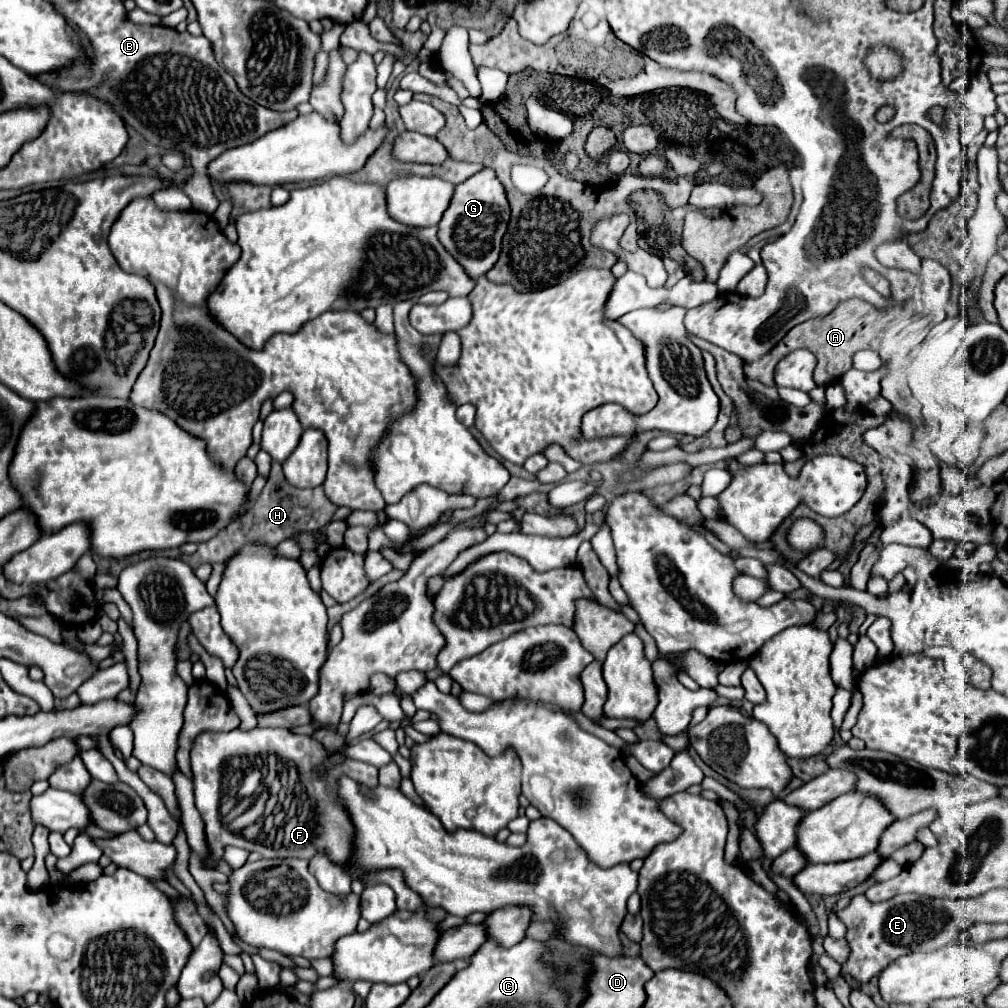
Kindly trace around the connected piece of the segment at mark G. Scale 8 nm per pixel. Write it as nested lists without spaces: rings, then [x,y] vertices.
[[[483,169],[455,187],[451,205],[439,221],[439,241],[465,267],[465,271],[477,279],[485,275],[499,259],[509,217],[511,207],[501,181],[493,169]]]

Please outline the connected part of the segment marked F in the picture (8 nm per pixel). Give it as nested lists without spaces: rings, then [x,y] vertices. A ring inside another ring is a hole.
[[[255,727],[251,731],[233,729],[231,733],[199,733],[199,737],[195,737],[195,745],[191,747],[193,795],[195,795],[195,807],[205,823],[205,837],[213,859],[221,861],[225,847],[231,845],[247,851],[257,851],[263,857],[311,859],[315,853],[325,851],[333,863],[343,867],[353,851],[353,825],[343,805],[335,799],[335,779],[339,775],[349,775],[361,785],[377,787],[377,767],[367,765],[363,761],[347,759],[343,765],[323,771],[321,763],[325,757],[329,757],[329,753],[315,739],[307,735],[293,735],[287,729]],[[265,755],[277,755],[281,761],[293,761],[297,765],[297,775],[293,777],[287,789],[281,789],[285,793],[277,795],[275,805],[265,805],[269,809],[261,819],[263,821],[261,835],[257,835],[257,841],[251,841],[241,835],[229,833],[219,819],[221,771],[225,761],[229,761],[231,757],[265,757]],[[299,805],[309,805],[309,809]]]

